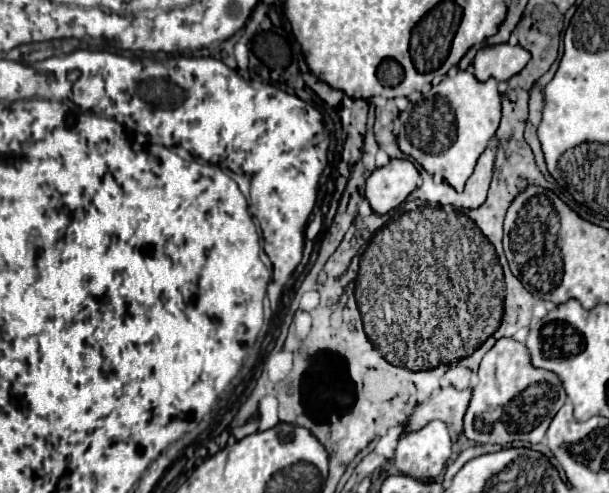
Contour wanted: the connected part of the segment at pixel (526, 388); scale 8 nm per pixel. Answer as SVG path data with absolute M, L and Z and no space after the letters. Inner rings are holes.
M500 339L484 355L478 369L478 383L464 415L464 435L474 443L508 445L514 441L540 443L566 393L558 377L550 371L530 365L528 349L514 339Z

